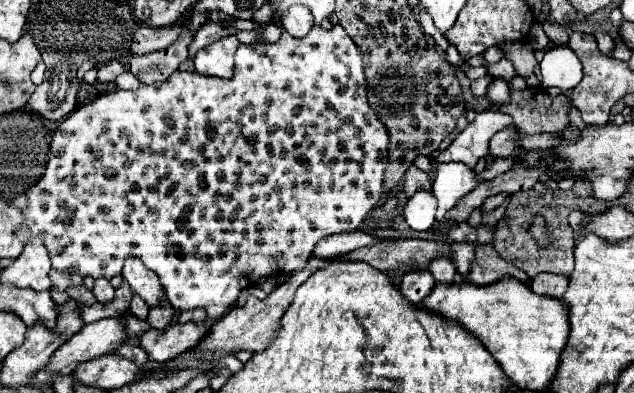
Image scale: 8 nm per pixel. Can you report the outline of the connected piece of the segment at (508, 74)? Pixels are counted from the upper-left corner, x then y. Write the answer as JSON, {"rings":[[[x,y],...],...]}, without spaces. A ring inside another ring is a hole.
{"rings":[[[507,58],[499,60],[497,64],[487,64],[487,72],[489,72],[493,78],[501,78],[501,80],[507,80],[507,82],[517,76],[513,64],[511,64]]]}

